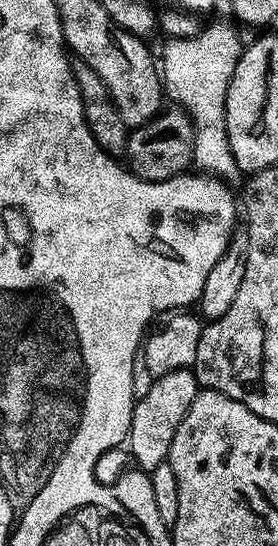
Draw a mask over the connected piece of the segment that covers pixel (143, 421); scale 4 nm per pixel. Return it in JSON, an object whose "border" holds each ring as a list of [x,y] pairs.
{"border":[[[188,368],[154,377],[151,391],[134,400],[127,446],[129,445],[129,453],[133,456],[132,464],[136,468],[151,471],[168,462],[171,439],[175,439],[175,431],[179,431],[179,423],[183,423],[183,415],[187,415],[187,407],[195,403],[198,392],[197,376],[193,374],[192,368]]]}

